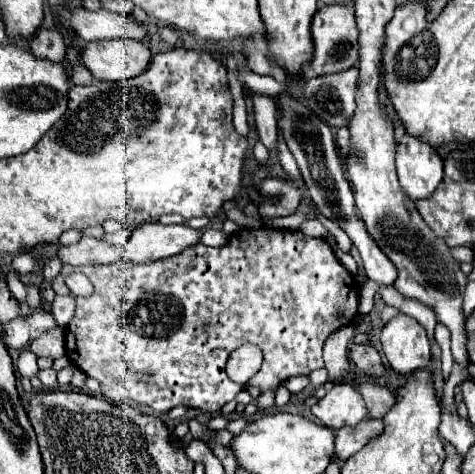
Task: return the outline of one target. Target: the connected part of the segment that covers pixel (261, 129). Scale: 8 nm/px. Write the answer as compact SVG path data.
M254 94L254 116L262 144L278 156L278 130L276 130L276 104L270 96Z

